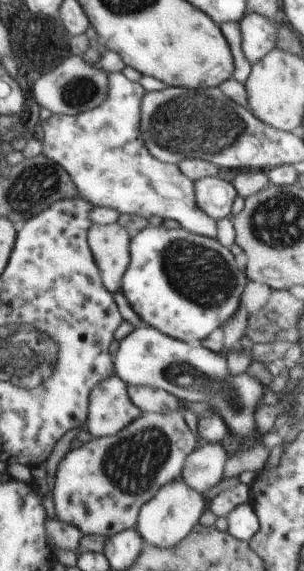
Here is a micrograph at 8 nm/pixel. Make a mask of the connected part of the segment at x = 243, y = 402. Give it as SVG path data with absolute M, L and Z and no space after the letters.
M147 325L135 327L120 341L115 355L113 373L127 385L151 386L172 393L177 399L187 403L210 403L208 412L219 416L234 438L242 440L239 449L245 450L254 444L268 448L283 443L273 432L260 433L255 426L253 414L265 395L265 386L247 372L232 374L226 359L219 352L208 350L200 344L179 341L163 335L159 330Z

